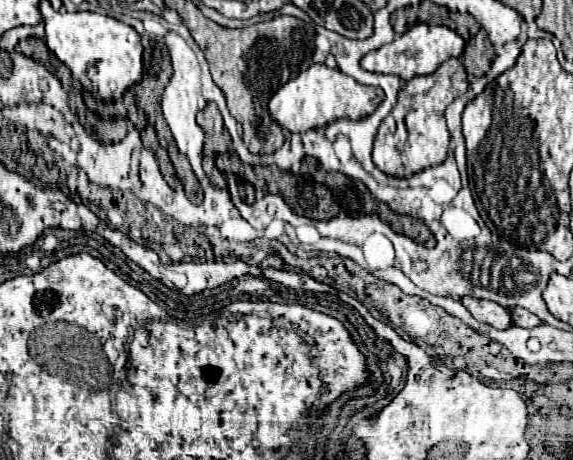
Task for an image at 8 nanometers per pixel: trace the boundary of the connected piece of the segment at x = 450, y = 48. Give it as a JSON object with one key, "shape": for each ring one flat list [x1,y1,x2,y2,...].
{"shape":[[418,23,414,25,408,33,404,33,400,39,396,39,392,45,384,45,372,53,368,53,360,65,366,71,374,71,374,73,388,73,388,75,398,75,406,81,410,81,416,75,430,75,434,73,444,61,448,61,450,57,460,59,464,53,464,39,448,29,448,27,430,27,426,23]]}

